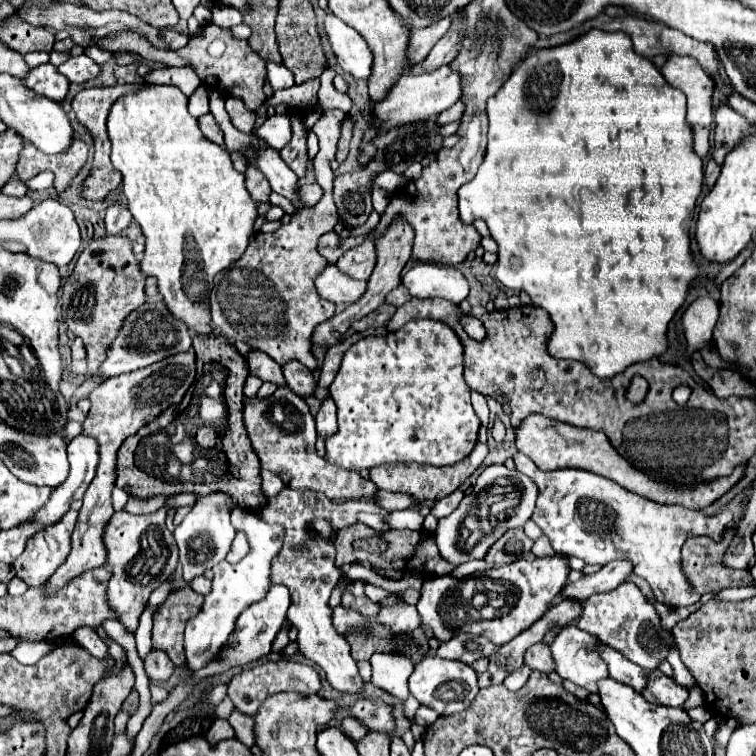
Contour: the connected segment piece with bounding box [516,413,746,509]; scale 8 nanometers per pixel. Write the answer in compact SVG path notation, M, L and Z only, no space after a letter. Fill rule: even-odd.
M530 415L528 419L522 421L522 425L516 429L516 447L520 453L528 455L542 471L554 471L560 467L574 467L590 473L598 473L600 477L606 477L614 483L620 483L624 489L638 493L646 499L658 501L658 503L678 503L690 509L704 509L712 505L716 499L720 499L724 493L728 493L742 477L746 463L740 463L732 475L728 477L718 477L710 479L710 483L698 483L698 487L686 487L686 491L678 491L678 487L666 487L666 483L658 483L658 479L650 479L650 475L638 471L622 459L608 441L608 437L602 431L590 431L590 429L578 429L568 423L560 423L554 419L548 419L544 415Z

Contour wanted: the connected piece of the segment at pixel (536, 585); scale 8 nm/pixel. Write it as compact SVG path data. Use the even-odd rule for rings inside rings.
M554 555L554 557L536 557L532 561L526 559L518 559L510 565L502 565L498 571L494 571L496 579L508 581L512 587L512 609L506 615L498 615L490 621L478 621L478 623L468 623L462 627L462 631L468 633L476 633L476 635L484 635L490 641L494 641L496 645L504 645L510 639L514 639L516 635L520 635L524 629L528 629L534 621L538 621L546 609L548 603L562 591L562 587L566 585L570 567L568 567L568 559L562 555Z

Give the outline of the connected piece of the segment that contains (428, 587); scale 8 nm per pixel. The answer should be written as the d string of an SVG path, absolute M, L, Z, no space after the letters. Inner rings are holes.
M440 575L440 577L424 579L424 585L420 589L420 599L416 603L420 623L426 631L432 631L432 635L438 641L446 641L452 637L452 631L448 627L444 627L444 623L440 621L438 607L440 607L442 597L446 595L446 591L452 589L457 583L458 579L454 579L452 575Z

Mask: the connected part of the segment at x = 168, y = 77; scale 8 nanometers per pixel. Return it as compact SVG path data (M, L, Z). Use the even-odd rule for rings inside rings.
M170 67L170 69L162 69L162 71L152 71L150 75L146 75L144 79L150 81L158 81L158 83L170 83L176 85L178 89L184 91L184 95L192 95L200 85L204 85L198 75L190 69L190 67Z

